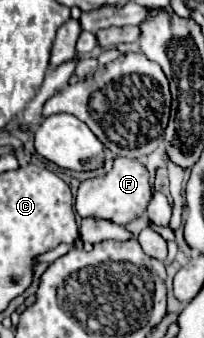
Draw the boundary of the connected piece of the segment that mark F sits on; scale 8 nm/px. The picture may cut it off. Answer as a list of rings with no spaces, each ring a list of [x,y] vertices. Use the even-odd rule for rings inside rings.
[[[117,156],[113,160],[113,168],[105,176],[95,176],[83,180],[77,190],[77,214],[81,218],[95,218],[95,220],[109,220],[117,226],[127,226],[131,220],[139,218],[147,202],[151,200],[151,182],[149,170],[139,160]]]

